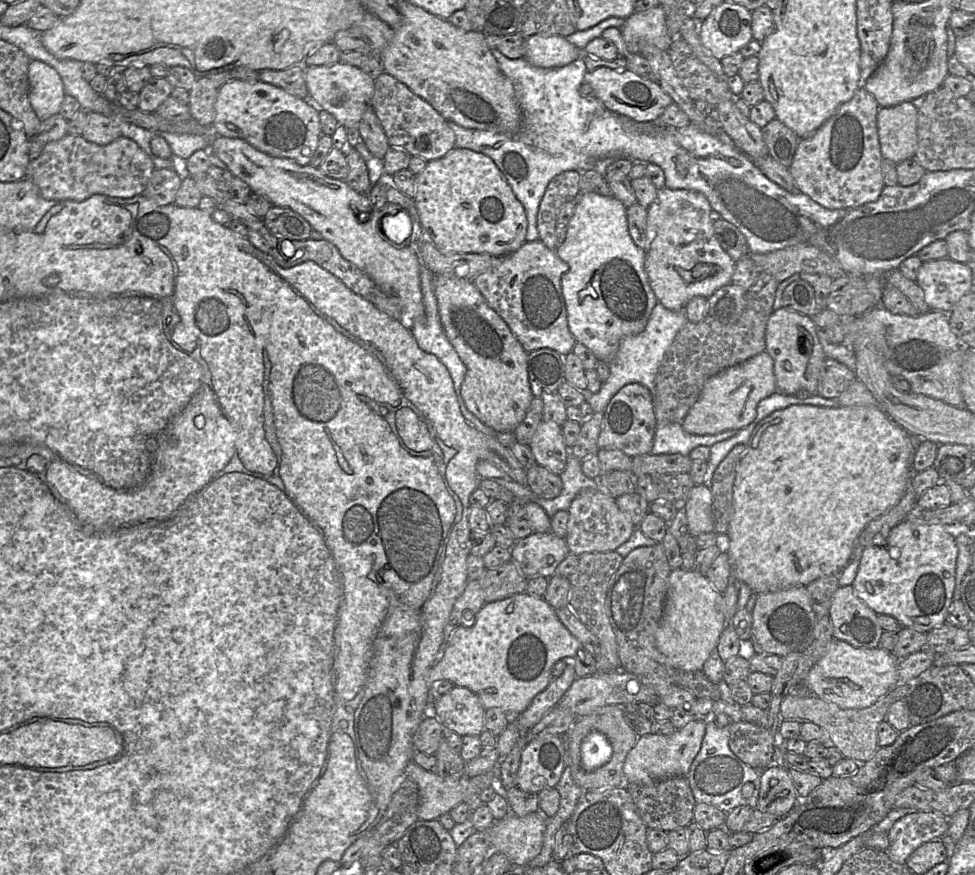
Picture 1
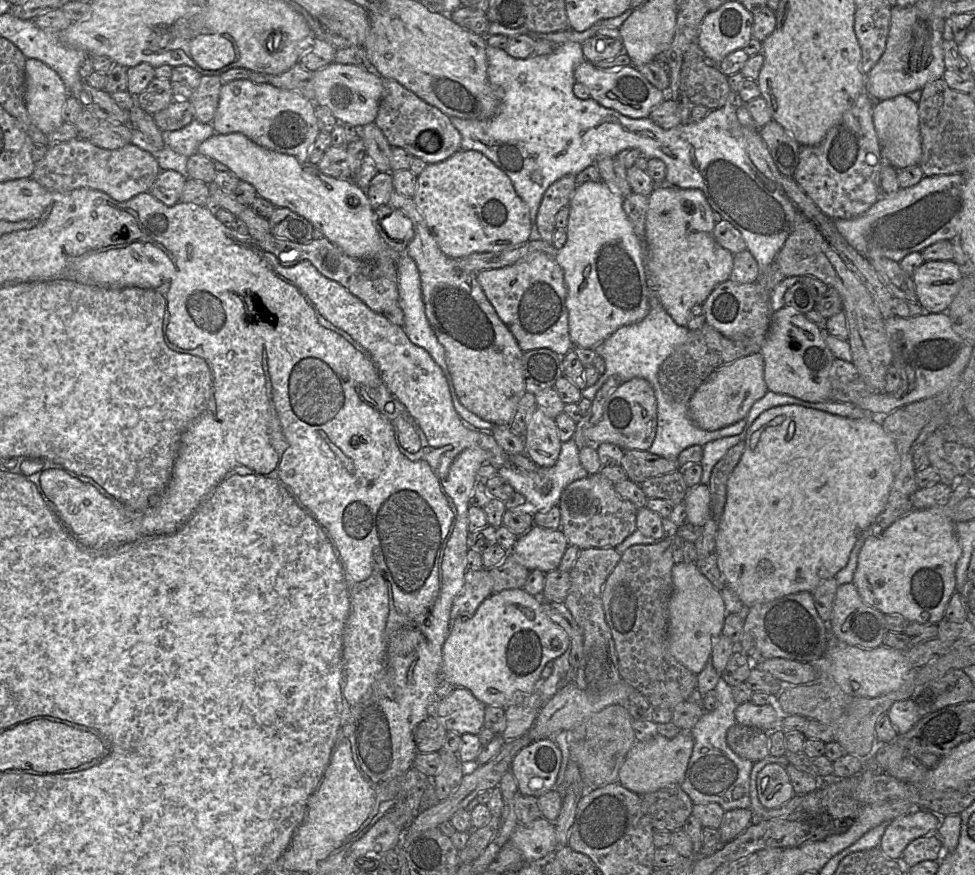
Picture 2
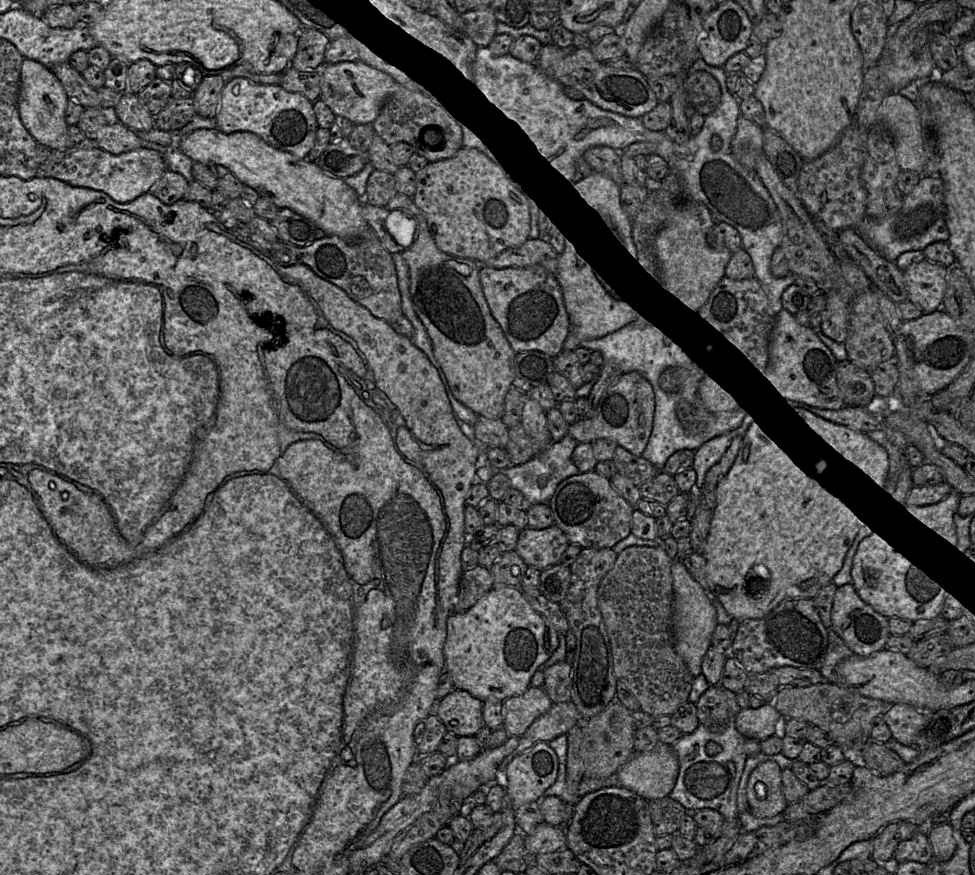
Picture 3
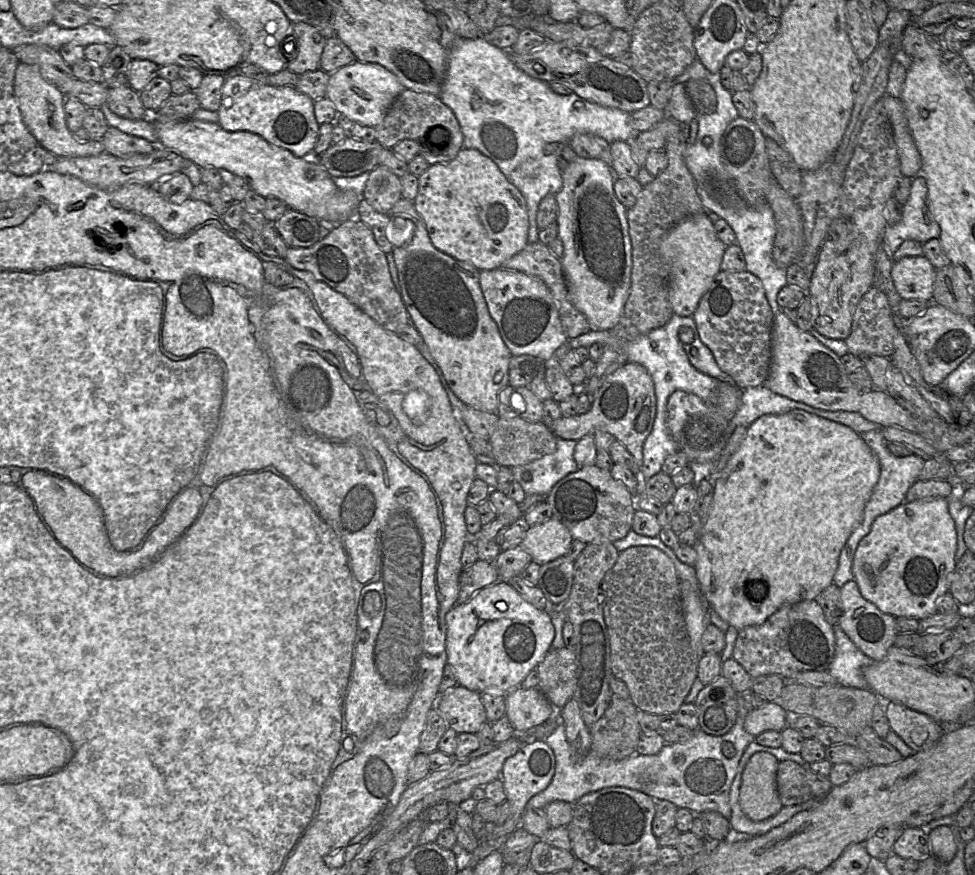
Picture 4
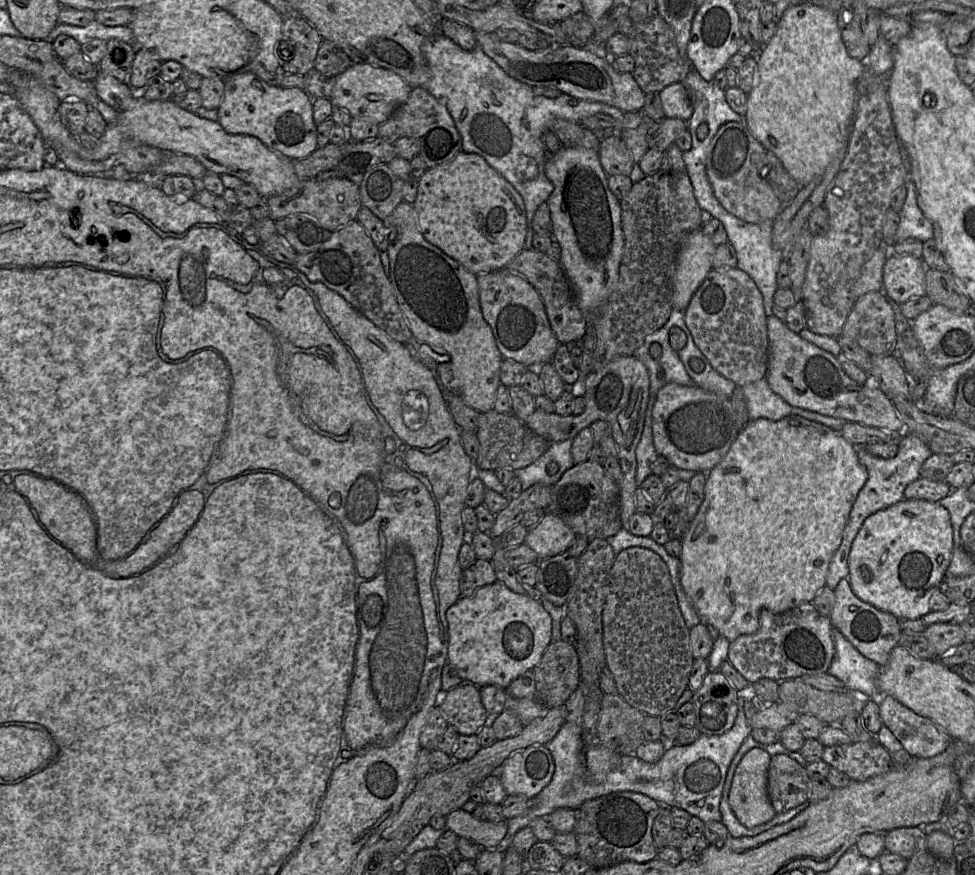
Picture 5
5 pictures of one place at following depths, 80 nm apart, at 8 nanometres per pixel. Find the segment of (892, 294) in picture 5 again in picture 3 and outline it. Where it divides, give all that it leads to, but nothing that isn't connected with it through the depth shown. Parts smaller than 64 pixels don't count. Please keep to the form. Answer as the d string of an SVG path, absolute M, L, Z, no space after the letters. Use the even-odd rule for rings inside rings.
M924 259L903 271L907 299L923 313L941 308L946 291L947 267Z

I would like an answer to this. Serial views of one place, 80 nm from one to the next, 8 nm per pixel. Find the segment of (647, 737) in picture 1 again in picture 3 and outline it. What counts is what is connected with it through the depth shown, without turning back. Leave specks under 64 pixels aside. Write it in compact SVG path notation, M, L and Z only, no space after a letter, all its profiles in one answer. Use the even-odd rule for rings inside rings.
M659 743L650 751L636 752L617 772L619 784L648 801L668 796L679 774L672 745Z

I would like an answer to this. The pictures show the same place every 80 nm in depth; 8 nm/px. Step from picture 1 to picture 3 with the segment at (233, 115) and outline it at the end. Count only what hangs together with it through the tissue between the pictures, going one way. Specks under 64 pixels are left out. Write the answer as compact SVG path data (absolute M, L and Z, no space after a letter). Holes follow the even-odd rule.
M243 77L226 80L215 119L217 129L223 133L255 133L268 144L290 152L301 160L307 158L315 143L318 129L313 102L304 95L289 92L280 85L255 83Z

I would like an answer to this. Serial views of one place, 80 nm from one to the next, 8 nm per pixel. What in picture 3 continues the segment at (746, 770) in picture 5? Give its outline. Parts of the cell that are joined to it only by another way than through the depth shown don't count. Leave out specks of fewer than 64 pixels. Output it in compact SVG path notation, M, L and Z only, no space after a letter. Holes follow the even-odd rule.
M762 762L751 772L747 799L757 818L770 818L784 811L788 803L782 790L782 769L777 762Z

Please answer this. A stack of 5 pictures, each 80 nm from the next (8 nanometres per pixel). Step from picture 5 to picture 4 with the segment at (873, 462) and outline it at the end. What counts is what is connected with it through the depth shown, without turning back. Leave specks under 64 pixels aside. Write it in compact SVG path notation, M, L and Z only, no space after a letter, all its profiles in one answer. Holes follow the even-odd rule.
M880 429L860 433L860 436L876 455L880 465L880 476L873 488L871 497L865 505L860 525L851 533L840 552L838 567L832 580L832 583L838 588L842 587L846 582L853 580L852 561L859 541L870 532L872 523L878 516L889 512L906 501L906 493L911 485L918 480L925 463L923 458L914 453L904 457L894 456L887 449L888 441L884 438Z

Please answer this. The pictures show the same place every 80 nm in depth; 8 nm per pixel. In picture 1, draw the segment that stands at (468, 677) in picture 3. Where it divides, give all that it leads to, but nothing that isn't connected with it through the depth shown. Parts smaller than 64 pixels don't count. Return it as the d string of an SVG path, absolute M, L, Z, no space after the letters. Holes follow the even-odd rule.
M527 592L514 594L503 600L486 603L477 613L473 626L460 626L453 631L429 672L429 688L438 680L450 680L455 686L474 692L485 709L500 708L509 716L518 716L553 680L553 665L563 658L573 658L581 647L580 641L563 625L555 609L544 598Z

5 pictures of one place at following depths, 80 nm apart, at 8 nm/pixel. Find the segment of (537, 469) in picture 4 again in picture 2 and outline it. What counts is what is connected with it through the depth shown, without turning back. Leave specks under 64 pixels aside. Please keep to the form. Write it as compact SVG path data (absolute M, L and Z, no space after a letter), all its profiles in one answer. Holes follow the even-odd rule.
M574 438L562 442L561 451L556 464L552 467L539 467L536 472L519 472L515 468L501 467L498 475L504 478L527 500L528 508L531 511L548 511L554 506L558 506L562 491L573 481L583 479L589 474L582 467L579 459L579 448Z

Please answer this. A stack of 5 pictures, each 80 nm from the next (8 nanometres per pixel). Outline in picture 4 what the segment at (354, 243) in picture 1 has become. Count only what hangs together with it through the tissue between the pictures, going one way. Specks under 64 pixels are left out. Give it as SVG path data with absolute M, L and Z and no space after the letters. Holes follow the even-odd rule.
M190 118L153 123L161 147L174 150L199 168L228 170L247 181L250 188L264 198L280 199L290 209L314 217L321 223L341 224L324 220L327 216L326 201L336 194L338 187L327 170L319 164L318 159L296 157L290 151L267 142L258 134L249 131L226 131L218 122Z

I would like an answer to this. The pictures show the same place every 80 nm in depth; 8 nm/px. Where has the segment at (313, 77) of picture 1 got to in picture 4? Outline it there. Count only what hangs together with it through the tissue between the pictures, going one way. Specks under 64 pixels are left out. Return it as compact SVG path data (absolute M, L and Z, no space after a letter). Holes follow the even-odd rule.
M356 60L329 74L326 98L338 114L365 126L375 127L380 124L394 100L405 89L393 73L375 63Z

